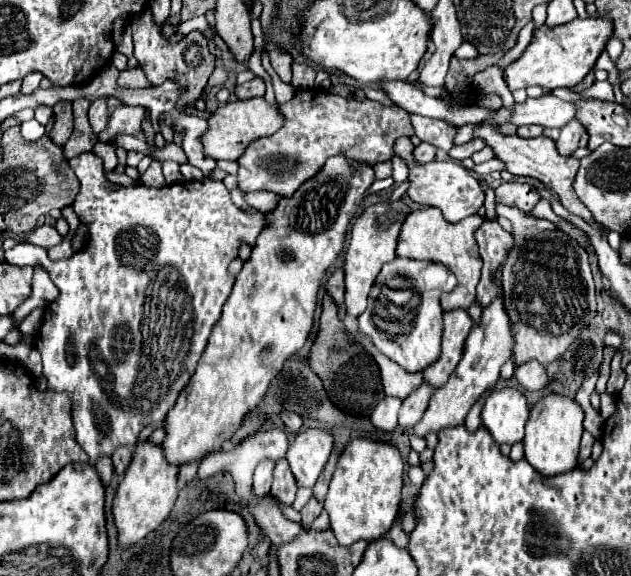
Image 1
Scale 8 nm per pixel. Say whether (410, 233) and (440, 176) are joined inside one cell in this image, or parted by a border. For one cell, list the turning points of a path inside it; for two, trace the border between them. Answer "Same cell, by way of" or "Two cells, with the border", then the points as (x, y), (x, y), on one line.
Two cells, with the border (427, 207), (439, 208), (445, 220), (448, 220), (450, 223), (460, 222), (478, 213)

